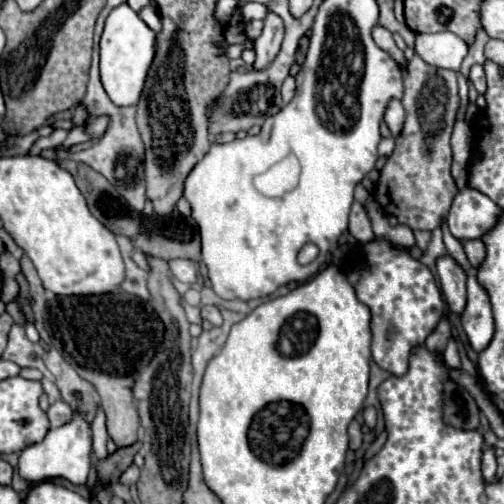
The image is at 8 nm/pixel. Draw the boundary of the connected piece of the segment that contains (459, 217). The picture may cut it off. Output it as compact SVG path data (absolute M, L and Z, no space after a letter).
M464 187L464 191L460 191L452 201L448 211L448 227L458 241L478 239L496 225L498 215L500 207L496 207L492 199L476 189Z

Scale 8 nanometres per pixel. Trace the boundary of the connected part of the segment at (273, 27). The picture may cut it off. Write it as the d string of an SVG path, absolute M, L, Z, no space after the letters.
M268 13L268 17L264 19L264 31L262 35L254 41L254 51L256 51L256 61L254 61L254 69L262 71L266 69L274 57L280 51L280 43L284 37L284 27L282 27L282 19L274 13Z

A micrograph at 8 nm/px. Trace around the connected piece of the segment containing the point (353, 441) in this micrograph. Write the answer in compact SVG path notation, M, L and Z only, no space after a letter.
M352 421L348 427L348 435L350 435L350 449L356 451L362 445L362 431L360 431L360 423Z

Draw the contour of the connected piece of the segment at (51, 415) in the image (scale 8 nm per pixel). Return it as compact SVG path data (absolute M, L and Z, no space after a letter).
M62 399L56 401L54 405L50 405L50 409L48 409L48 419L50 419L52 427L62 427L62 425L70 423L72 417L74 417L74 411Z

